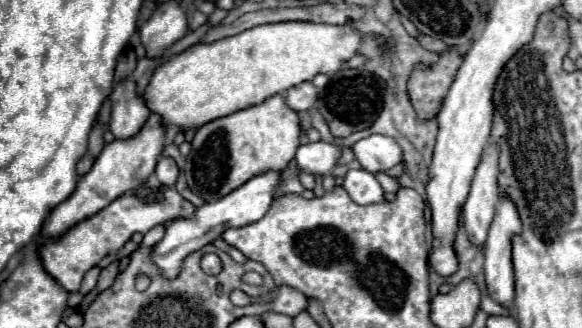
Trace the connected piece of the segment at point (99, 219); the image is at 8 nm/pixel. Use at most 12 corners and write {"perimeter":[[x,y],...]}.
{"perimeter":[[122,195],[40,249],[46,271],[78,291],[88,269],[136,233],[194,205]]}

